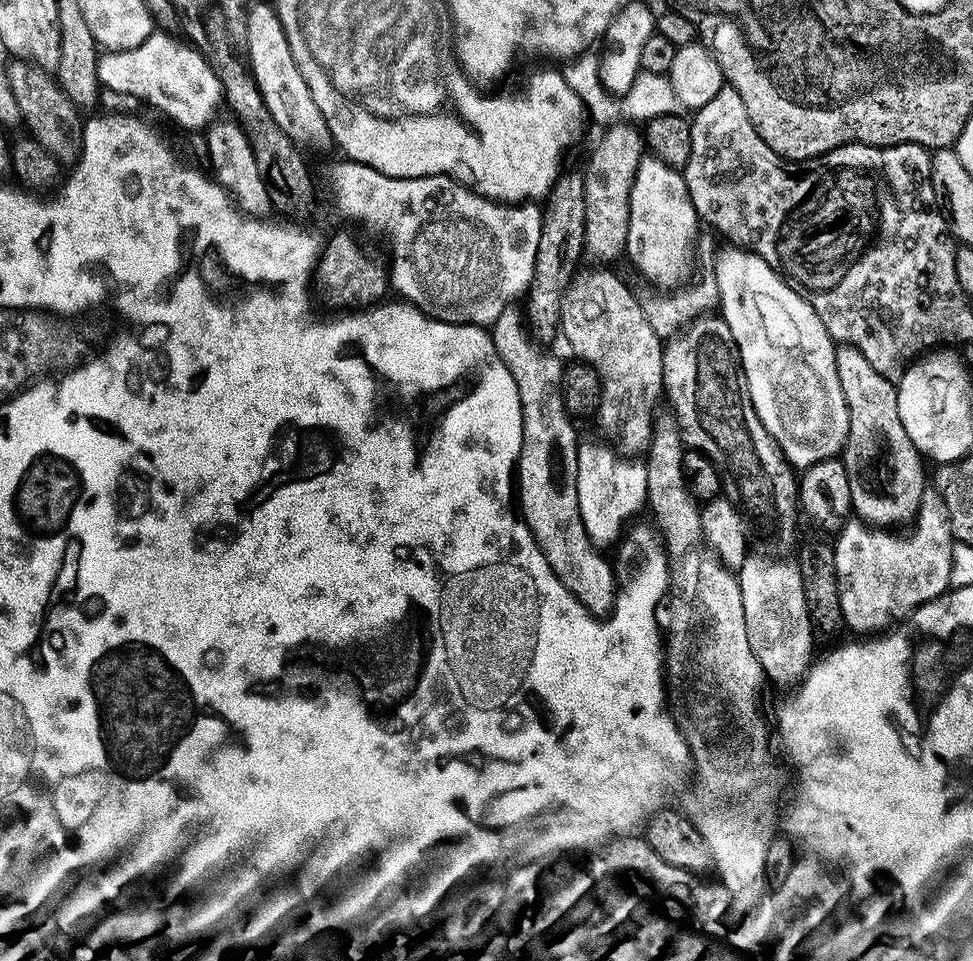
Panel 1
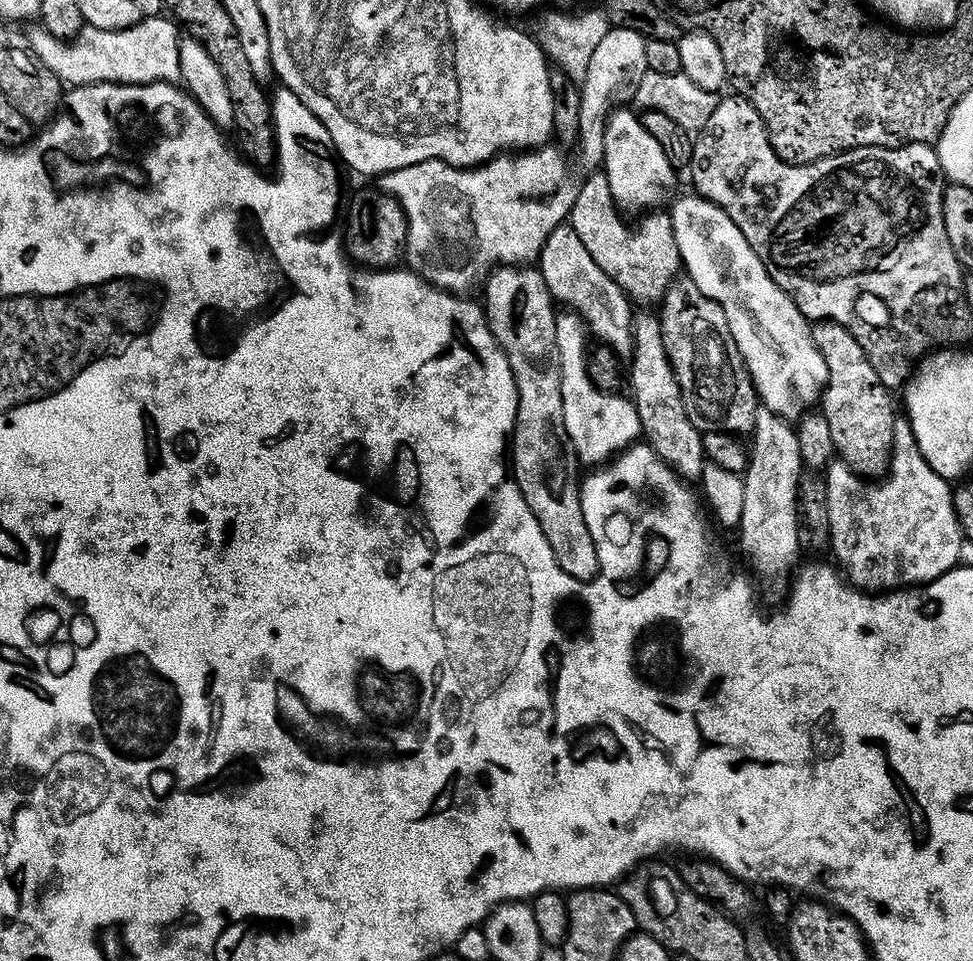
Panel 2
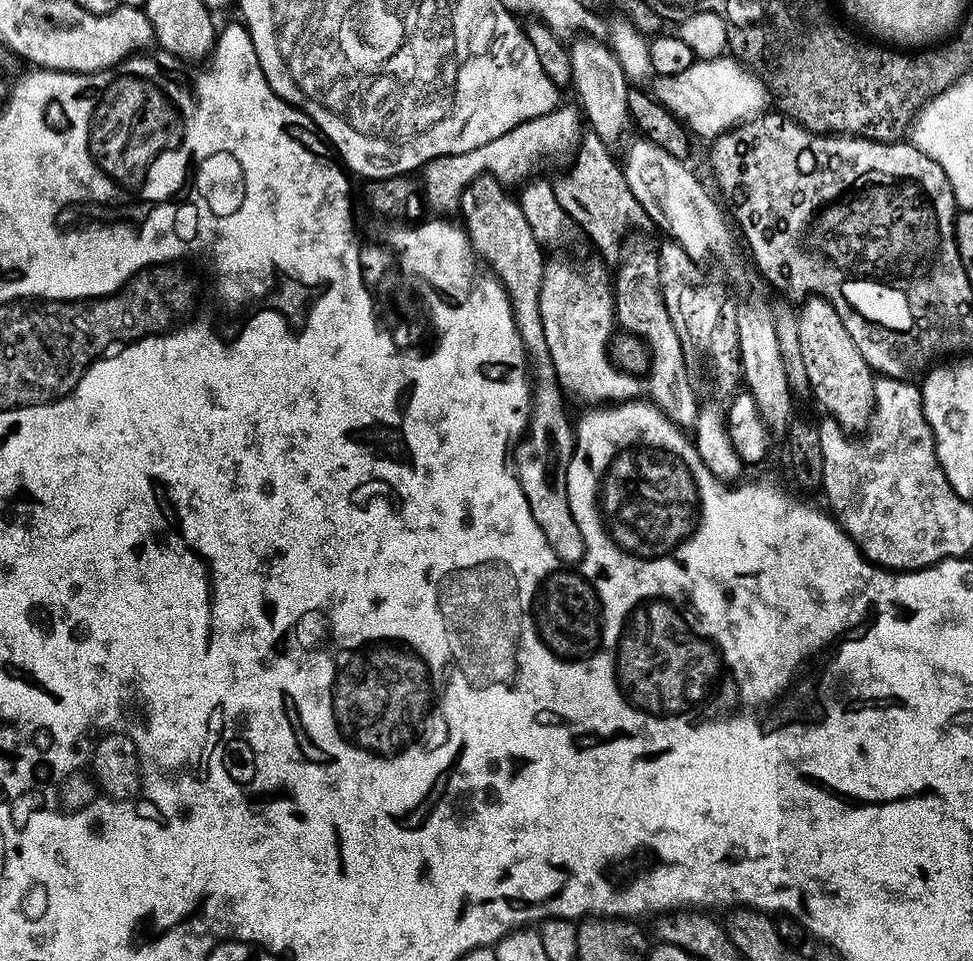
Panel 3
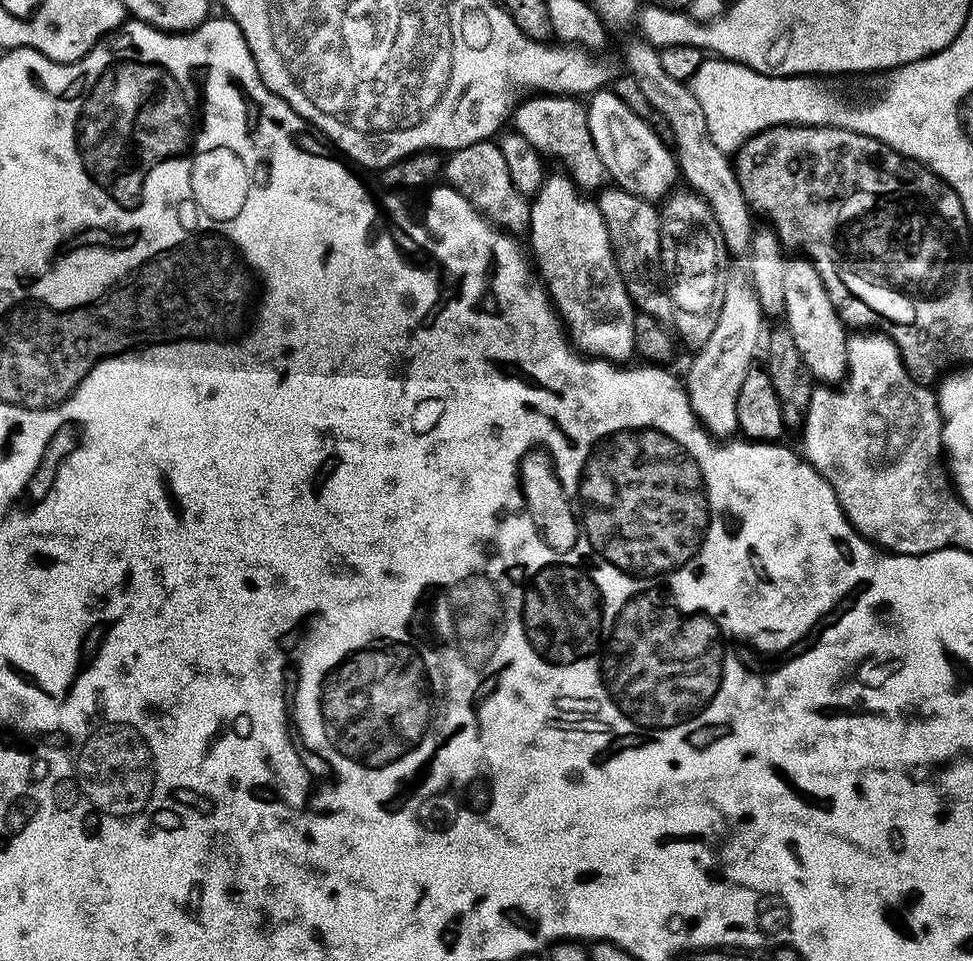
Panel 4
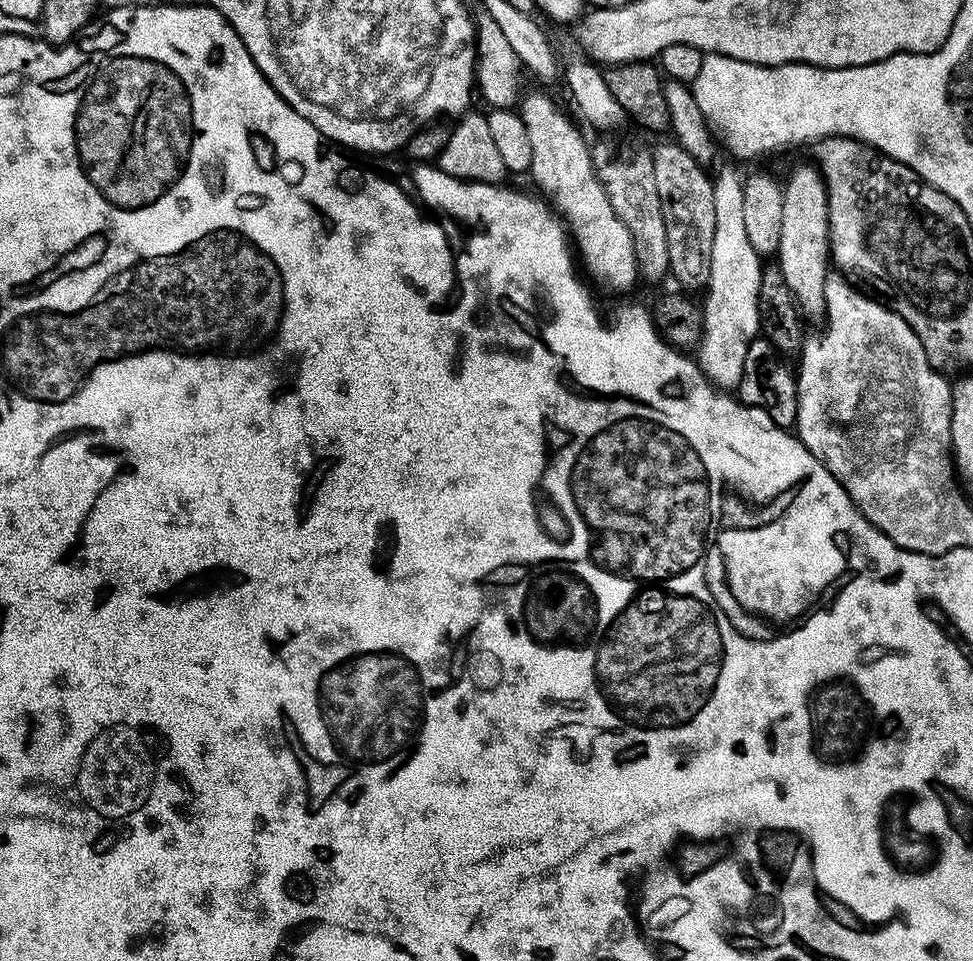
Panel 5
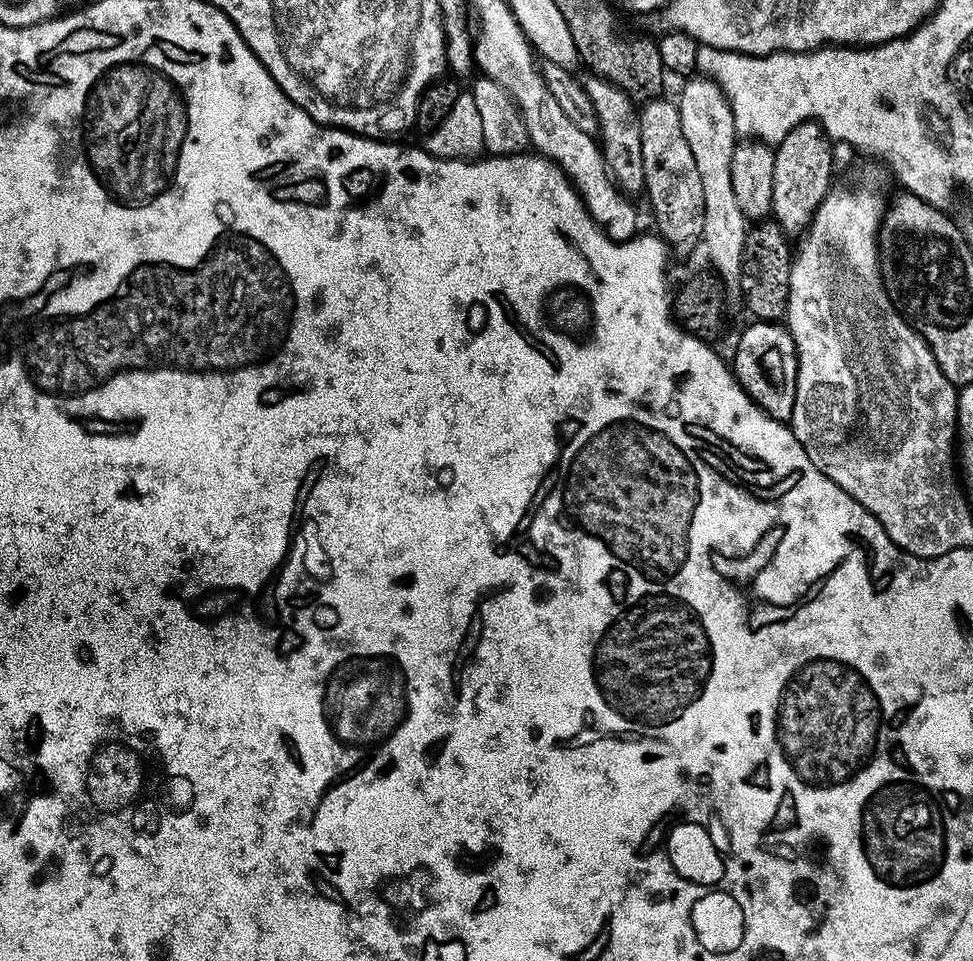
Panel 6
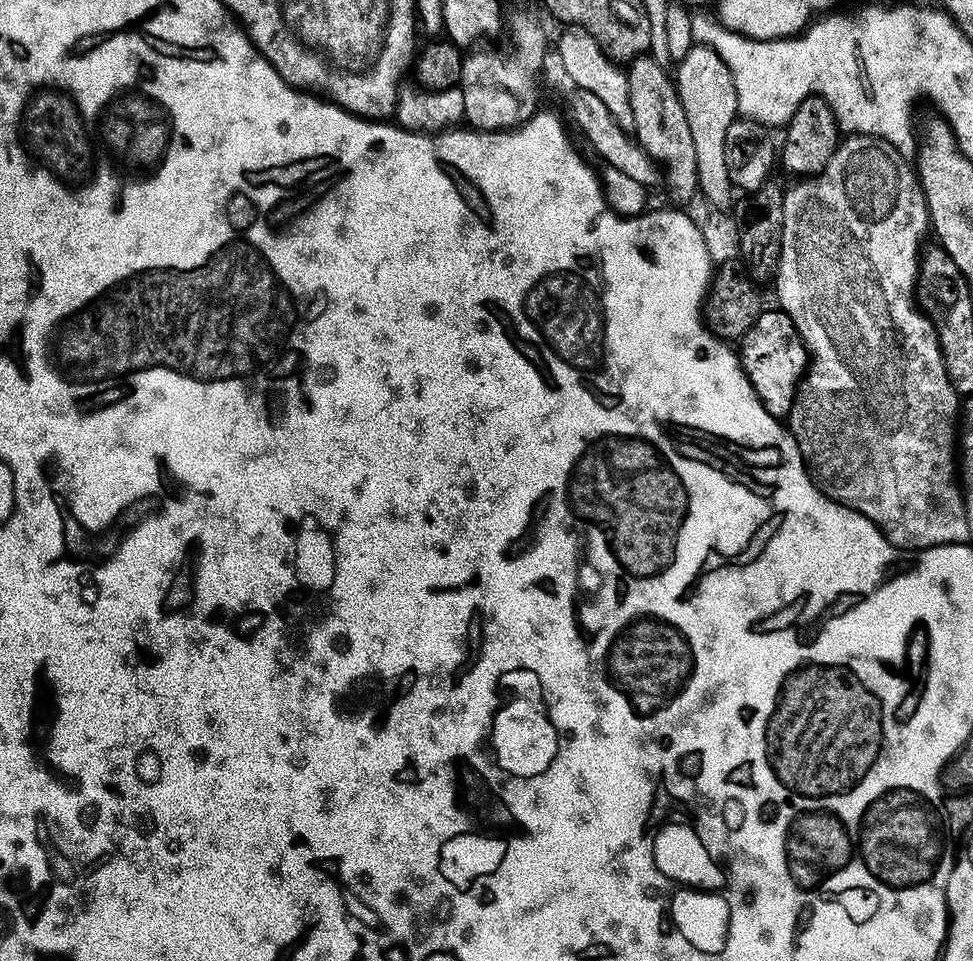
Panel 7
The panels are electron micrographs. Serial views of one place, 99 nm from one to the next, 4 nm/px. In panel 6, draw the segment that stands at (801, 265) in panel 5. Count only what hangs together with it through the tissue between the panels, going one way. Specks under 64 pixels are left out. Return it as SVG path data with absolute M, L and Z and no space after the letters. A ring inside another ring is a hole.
M814 120L794 126L794 130L790 130L790 134L786 134L786 138L775 145L772 216L789 237L796 238L803 233L811 222L816 207L823 202L834 183L832 148L833 141L828 139L822 125Z

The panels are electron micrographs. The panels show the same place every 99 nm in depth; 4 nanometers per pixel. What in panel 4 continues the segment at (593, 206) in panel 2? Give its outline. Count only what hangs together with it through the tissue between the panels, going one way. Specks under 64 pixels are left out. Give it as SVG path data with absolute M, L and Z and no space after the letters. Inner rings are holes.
M532 94L521 99L516 105L510 117L510 124L515 131L524 135L530 146L538 149L541 156L557 156L568 167L565 168L567 175L571 176L577 188L600 190L605 187L606 173L602 166L602 158L598 158L598 149L594 147L594 138L590 138L587 107L580 103L575 96Z

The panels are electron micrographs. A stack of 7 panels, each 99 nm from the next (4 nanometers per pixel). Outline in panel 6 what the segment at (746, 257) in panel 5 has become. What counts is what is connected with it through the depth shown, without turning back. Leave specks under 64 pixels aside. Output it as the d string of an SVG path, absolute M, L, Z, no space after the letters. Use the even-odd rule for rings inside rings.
M696 74L683 81L678 107L682 118L682 134L686 134L686 146L694 153L694 163L702 178L702 194L706 197L703 247L708 247L711 267L725 285L736 286L740 282L740 263L746 234L750 227L744 219L738 201L734 199L734 185L730 178L730 158L734 158L734 146L738 133L734 126L734 114L730 102L715 80L704 74Z

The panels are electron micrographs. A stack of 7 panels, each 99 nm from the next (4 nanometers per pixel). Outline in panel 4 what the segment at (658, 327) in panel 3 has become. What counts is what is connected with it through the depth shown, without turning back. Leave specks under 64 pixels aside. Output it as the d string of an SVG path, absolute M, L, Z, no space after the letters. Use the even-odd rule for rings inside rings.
M608 186L599 193L600 213L604 215L606 230L610 234L612 253L616 256L616 265L624 279L626 290L632 299L637 313L652 316L655 320L668 322L673 319L674 309L672 295L668 293L669 277L664 267L664 251L662 250L662 212L653 201L643 200L624 188Z

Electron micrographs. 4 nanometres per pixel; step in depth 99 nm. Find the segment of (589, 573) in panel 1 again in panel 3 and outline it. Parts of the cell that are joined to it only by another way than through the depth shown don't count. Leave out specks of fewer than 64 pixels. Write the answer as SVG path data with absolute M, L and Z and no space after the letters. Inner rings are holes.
M487 174L479 176L464 187L458 210L460 214L464 214L462 227L472 239L472 248L475 249L481 261L495 272L500 280L500 285L506 290L508 301L512 307L512 317L524 343L524 348L528 351L530 372L534 377L532 413L528 416L528 426L524 435L519 437L514 448L514 475L520 481L522 494L526 494L528 513L534 518L534 522L538 522L538 530L542 530L542 534L546 534L549 550L560 559L561 565L575 566L584 556L584 539L582 530L578 530L578 522L574 522L574 514L568 497L568 467L574 447L574 426L570 420L568 422L568 414L564 410L564 399L566 398L562 393L560 382L556 378L550 350L546 346L546 330L542 330L540 291L546 263L545 249L534 238L534 230L530 230L530 222L526 222L526 214L522 214L519 199L513 193L511 196L508 192L511 191L494 177Z

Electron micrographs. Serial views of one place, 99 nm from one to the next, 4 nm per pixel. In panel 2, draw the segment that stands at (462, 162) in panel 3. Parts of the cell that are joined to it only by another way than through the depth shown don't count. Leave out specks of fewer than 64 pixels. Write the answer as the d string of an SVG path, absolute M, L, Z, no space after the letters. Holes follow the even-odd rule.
M609 27L605 38L597 47L590 59L590 66L580 89L580 168L584 174L591 173L604 162L604 127L608 124L610 113L617 106L635 101L638 82L642 74L649 72L646 66L645 35L637 28ZM541 146L535 150L529 151L521 160L507 160L507 155L500 154L488 161L487 164L481 164L473 169L455 168L453 164L447 164L441 160L427 160L418 162L414 166L402 166L393 172L385 172L379 177L378 187L381 192L390 194L402 206L406 214L408 223L408 246L406 249L406 264L413 268L422 279L431 287L437 290L443 290L448 294L468 294L471 288L479 289L487 281L490 273L497 266L528 266L539 257L542 246L546 238L554 229L561 227L569 219L572 211L572 202L574 199L574 184L568 177L568 164L564 161L564 156L559 152L559 147Z

